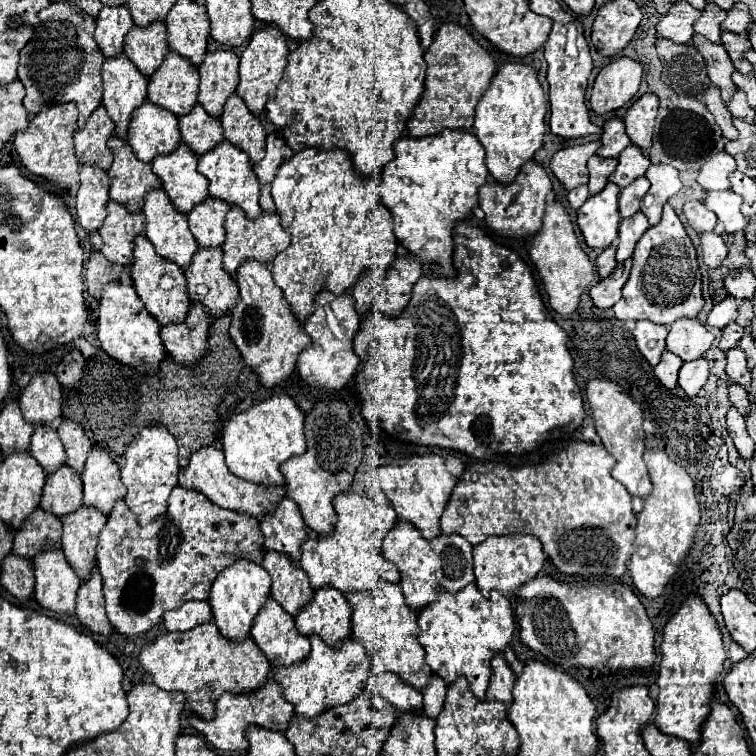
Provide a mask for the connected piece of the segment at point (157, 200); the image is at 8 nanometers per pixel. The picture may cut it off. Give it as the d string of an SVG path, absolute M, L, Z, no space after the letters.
M162 188L148 192L142 212L146 216L146 232L144 234L152 242L154 250L162 258L166 258L166 260L178 264L182 270L186 270L190 266L190 262L192 262L192 256L198 250L198 244L196 244L196 240L194 240L194 236L192 236L192 232L188 228L188 218L184 214L176 212L176 208L172 208L172 202L168 200L168 194Z

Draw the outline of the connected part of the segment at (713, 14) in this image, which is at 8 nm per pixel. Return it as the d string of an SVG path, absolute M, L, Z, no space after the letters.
M708 2L704 6L702 16L694 22L694 32L706 36L714 44L720 44L720 32L722 32L720 30L720 22L724 20L724 16L726 16L726 12L720 6Z

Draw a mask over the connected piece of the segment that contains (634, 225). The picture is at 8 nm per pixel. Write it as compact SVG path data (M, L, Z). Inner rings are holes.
M638 212L632 218L626 218L620 222L620 230L618 230L618 254L616 260L618 264L622 264L624 260L628 260L634 252L636 242L642 238L642 234L650 228L646 216L642 212Z

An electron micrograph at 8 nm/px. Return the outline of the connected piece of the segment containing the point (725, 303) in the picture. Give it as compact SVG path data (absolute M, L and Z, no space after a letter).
M726 296L722 302L714 304L712 310L708 312L708 324L716 326L716 328L724 328L726 324L734 322L738 316L738 300L734 296Z

